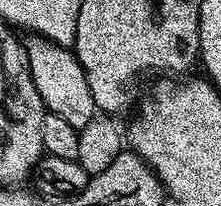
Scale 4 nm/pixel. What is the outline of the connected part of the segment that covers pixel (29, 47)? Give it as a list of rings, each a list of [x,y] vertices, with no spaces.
[[[39,36],[25,37],[23,44],[24,51],[28,53],[32,79],[42,96],[45,111],[62,116],[62,120],[66,120],[75,130],[86,128],[98,111],[94,96],[90,96],[90,84],[86,84],[86,72],[82,64],[78,64],[75,53],[69,47],[59,46]]]

